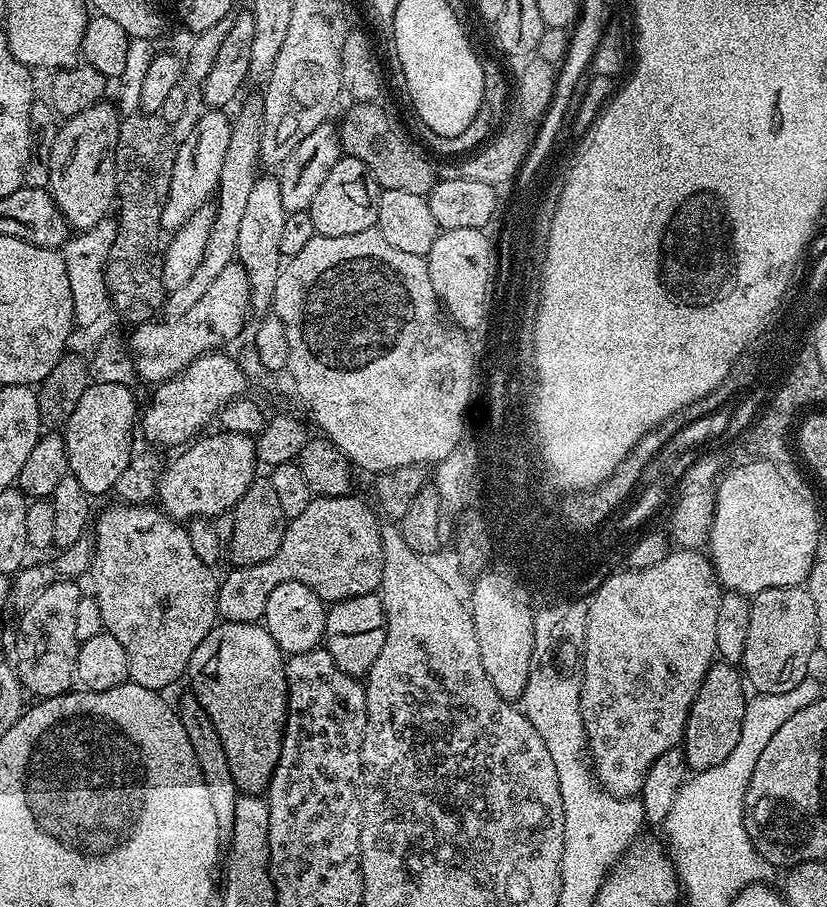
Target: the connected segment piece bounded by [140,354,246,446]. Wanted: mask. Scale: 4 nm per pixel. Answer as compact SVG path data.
M230 354L211 355L191 365L175 380L157 385L148 409L141 413L141 433L154 444L172 446L197 437L204 426L215 421L219 409L243 391L246 381L237 374L239 361Z

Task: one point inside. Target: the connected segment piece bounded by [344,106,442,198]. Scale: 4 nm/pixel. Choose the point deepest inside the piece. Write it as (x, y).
(370, 134)

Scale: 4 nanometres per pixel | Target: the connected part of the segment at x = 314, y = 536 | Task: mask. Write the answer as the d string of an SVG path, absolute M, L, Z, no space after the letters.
M313 495L306 510L283 525L278 554L266 569L273 585L298 586L329 609L367 596L377 587L382 571L380 528L369 505L359 504L356 499L355 495Z

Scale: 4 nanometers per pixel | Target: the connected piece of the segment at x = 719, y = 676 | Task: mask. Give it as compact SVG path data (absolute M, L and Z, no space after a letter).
M712 660L706 666L702 686L698 690L698 698L692 707L692 717L688 723L688 763L693 769L707 770L710 766L718 766L726 762L730 750L738 742L738 734L742 734L742 714L746 714L746 680L739 667Z

